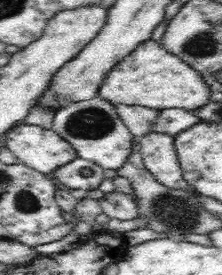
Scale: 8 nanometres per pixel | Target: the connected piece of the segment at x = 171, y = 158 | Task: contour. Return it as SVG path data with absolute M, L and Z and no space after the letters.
M145 134L140 142L144 169L147 169L160 185L175 191L190 191L190 186L182 177L172 137Z

